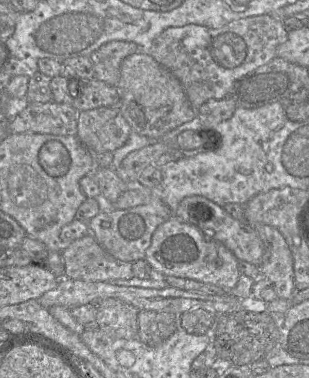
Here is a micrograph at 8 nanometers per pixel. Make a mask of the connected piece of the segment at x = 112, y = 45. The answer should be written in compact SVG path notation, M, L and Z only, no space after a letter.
M110 41L103 44L89 55L94 67L94 79L118 87L123 60L140 50L134 42Z

